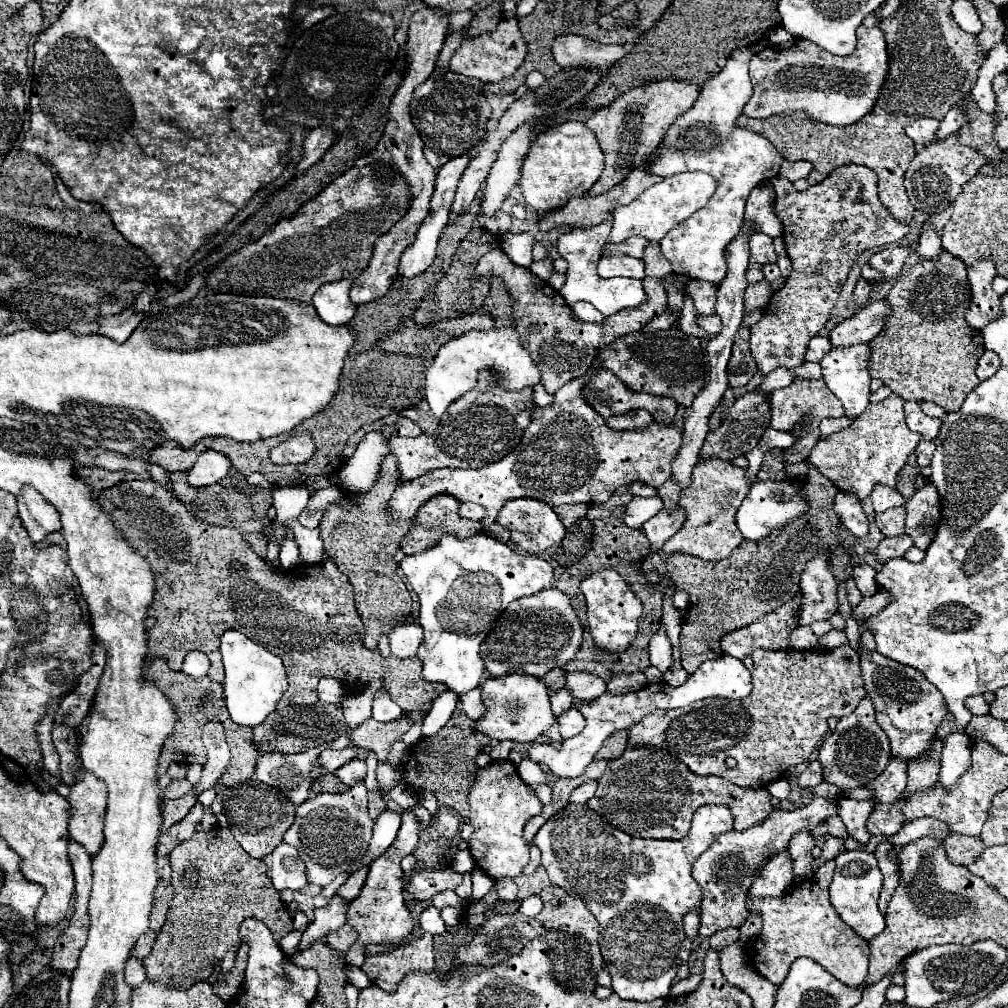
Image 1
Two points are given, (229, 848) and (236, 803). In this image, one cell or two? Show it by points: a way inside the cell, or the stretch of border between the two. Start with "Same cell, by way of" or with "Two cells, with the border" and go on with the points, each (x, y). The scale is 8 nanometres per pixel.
Two cells, with the border (229, 827), (236, 842), (252, 858), (263, 859)

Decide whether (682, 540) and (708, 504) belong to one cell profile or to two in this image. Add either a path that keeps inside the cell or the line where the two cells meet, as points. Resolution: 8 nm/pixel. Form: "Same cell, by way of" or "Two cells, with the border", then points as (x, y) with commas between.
Same cell, by way of (693, 521)

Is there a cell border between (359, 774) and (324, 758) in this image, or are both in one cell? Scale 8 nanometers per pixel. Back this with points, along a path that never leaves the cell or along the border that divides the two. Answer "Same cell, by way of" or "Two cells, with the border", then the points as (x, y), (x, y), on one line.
Two cells, with the border (335, 773), (335, 771), (338, 770), (338, 768), (341, 768), (342, 766), (344, 766), (344, 764), (347, 764), (349, 761), (359, 759)

